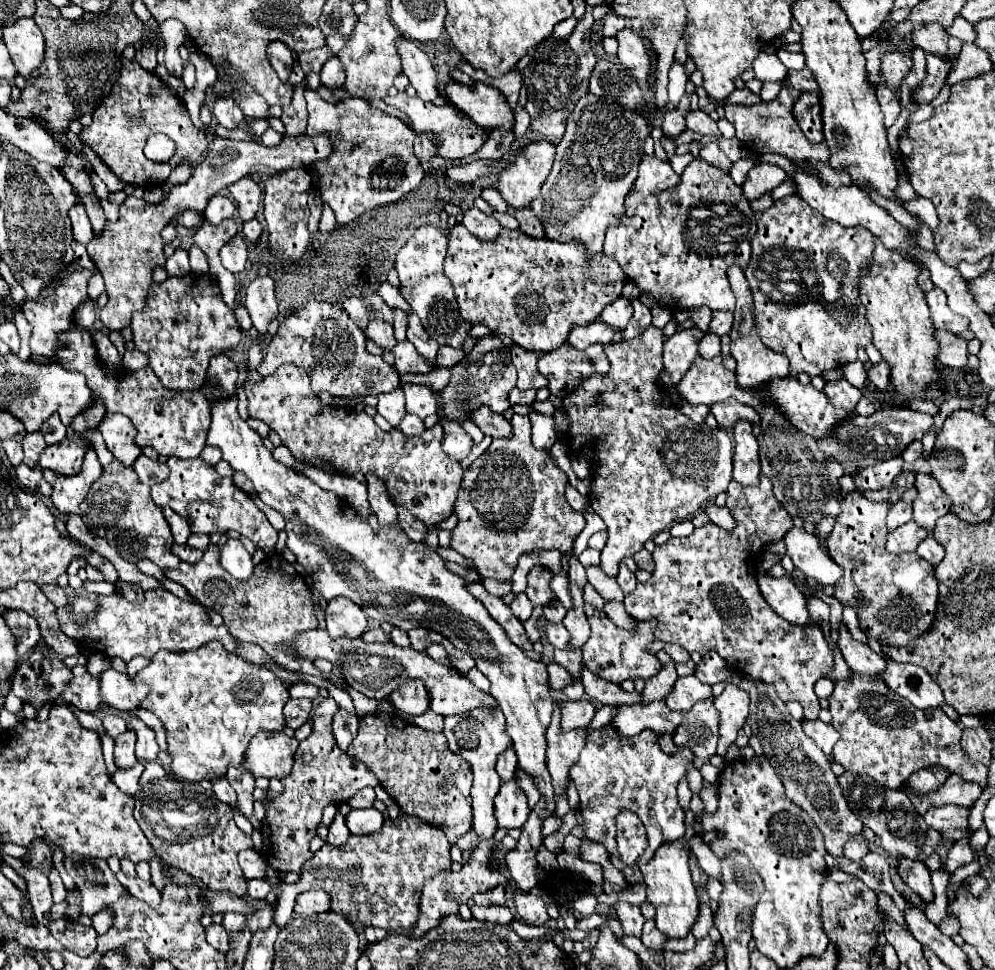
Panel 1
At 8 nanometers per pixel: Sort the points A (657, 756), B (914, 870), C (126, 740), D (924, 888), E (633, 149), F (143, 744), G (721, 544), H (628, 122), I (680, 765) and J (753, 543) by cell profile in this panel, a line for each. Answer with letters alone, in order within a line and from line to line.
A I
B D
C
E H
F
G J

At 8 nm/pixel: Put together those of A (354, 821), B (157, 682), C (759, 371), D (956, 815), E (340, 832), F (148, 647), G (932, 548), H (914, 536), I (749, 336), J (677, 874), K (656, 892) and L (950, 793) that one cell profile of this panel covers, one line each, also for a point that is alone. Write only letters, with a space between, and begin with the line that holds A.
A
B
C I
D
E
F
G
H
J K
L

